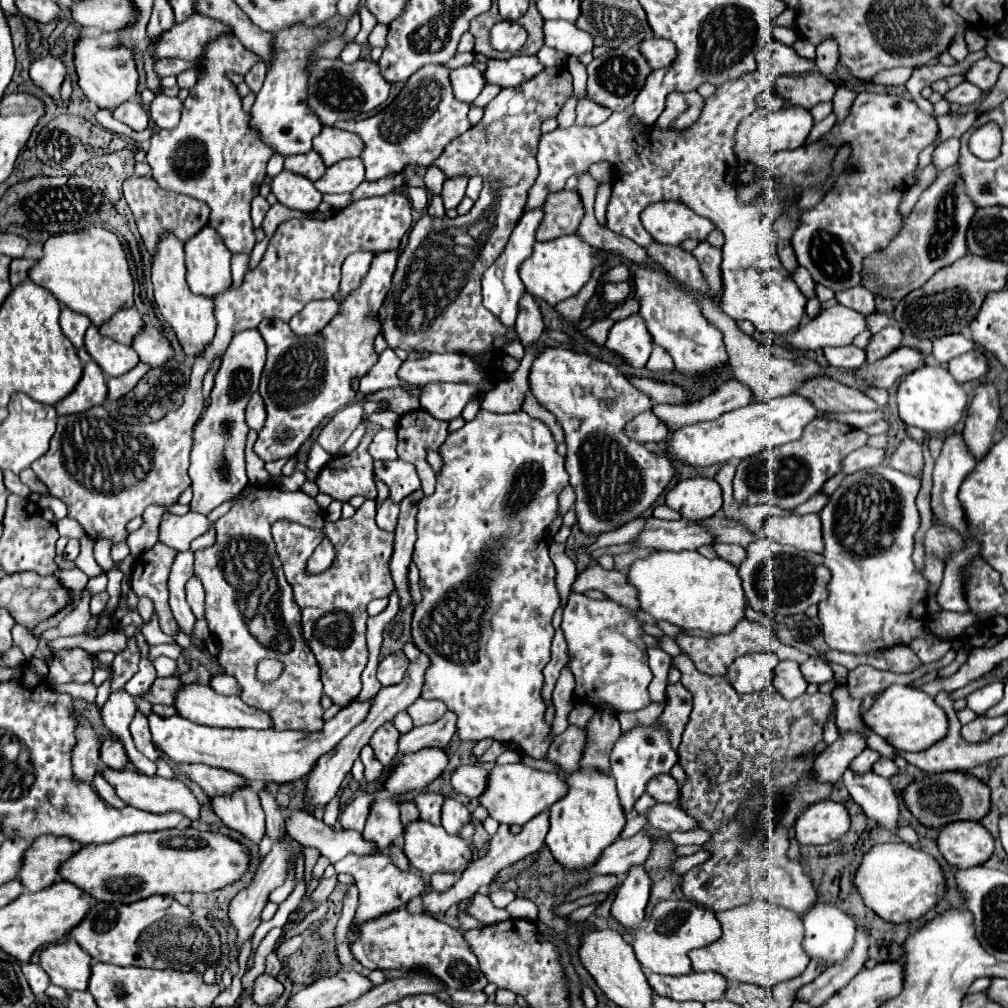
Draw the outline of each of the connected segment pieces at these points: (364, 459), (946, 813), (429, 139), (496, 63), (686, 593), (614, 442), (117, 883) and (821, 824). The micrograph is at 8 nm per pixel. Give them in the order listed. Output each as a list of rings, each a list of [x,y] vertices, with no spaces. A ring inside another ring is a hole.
[[[366,433],[360,445],[356,447],[356,451],[344,457],[334,457],[320,471],[316,479],[320,493],[326,493],[340,503],[346,503],[354,495],[376,499],[374,467],[372,467],[372,457],[368,455],[370,441],[372,441],[372,433]]]
[[[936,773],[922,781],[910,783],[902,793],[910,813],[924,825],[932,829],[942,829],[954,821],[980,821],[990,811],[990,789],[984,781],[970,773]]]
[[[424,65],[406,81],[400,95],[380,113],[362,121],[340,121],[334,123],[334,127],[352,131],[364,139],[366,149],[360,159],[366,165],[366,179],[376,181],[400,173],[410,163],[432,165],[452,139],[472,127],[468,121],[468,111],[470,105],[456,101],[452,95],[448,67]]]
[[[512,55],[510,59],[488,59],[484,79],[488,85],[512,87],[528,81],[542,69],[544,65],[536,57],[528,55]]]
[[[654,551],[646,559],[636,559],[630,565],[628,571],[628,583],[638,589],[638,601],[640,601],[640,611],[650,613],[658,621],[668,621],[672,625],[694,631],[710,631],[710,633],[730,633],[734,625],[744,617],[744,605],[746,597],[742,591],[742,581],[738,577],[738,569],[730,565],[728,561],[716,557],[716,559],[706,559],[698,551]]]
[[[546,347],[544,351],[540,351],[532,363],[528,381],[538,403],[556,415],[566,433],[566,471],[576,493],[576,517],[580,529],[584,533],[606,533],[642,515],[656,501],[656,497],[664,491],[674,475],[674,465],[662,455],[660,443],[636,443],[624,435],[624,423],[652,407],[648,395],[632,387],[632,383],[628,383],[628,379],[618,373],[616,365],[592,359],[590,355],[572,349]]]
[[[188,827],[188,829],[166,829],[156,833],[136,833],[132,837],[120,837],[104,845],[84,845],[78,853],[72,855],[72,859],[68,859],[60,867],[60,877],[76,883],[86,893],[90,893],[96,901],[134,903],[152,895],[172,895],[172,893],[184,893],[184,891],[210,893],[236,883],[248,871],[248,865],[250,865],[248,849],[236,839],[220,833],[198,831]]]
[[[832,799],[810,805],[796,821],[796,841],[800,845],[826,845],[842,837],[850,827],[848,811]]]

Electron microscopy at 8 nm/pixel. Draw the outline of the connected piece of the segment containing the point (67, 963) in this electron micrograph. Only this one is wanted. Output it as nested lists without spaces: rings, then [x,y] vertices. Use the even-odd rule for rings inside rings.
[[[74,939],[48,945],[40,953],[40,965],[54,985],[66,991],[88,989],[92,957]]]

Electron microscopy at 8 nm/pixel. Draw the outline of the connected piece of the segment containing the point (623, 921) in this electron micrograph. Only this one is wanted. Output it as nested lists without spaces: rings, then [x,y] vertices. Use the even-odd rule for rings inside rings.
[[[636,865],[628,871],[612,903],[612,917],[624,927],[626,935],[640,929],[646,917],[648,899],[650,899],[650,877],[642,865]]]

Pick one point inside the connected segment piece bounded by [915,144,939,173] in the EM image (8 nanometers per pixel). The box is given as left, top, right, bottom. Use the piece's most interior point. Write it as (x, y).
(925, 157)

